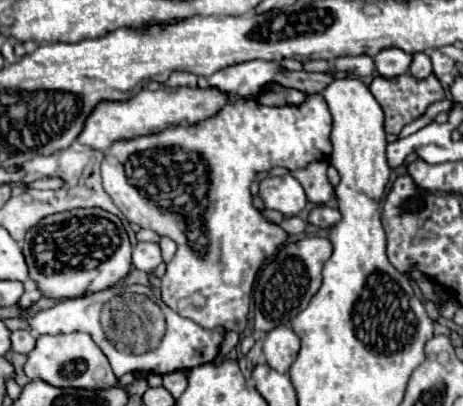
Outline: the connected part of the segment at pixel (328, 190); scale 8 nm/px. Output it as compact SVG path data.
M321 160L321 162L311 162L309 166L291 172L303 186L307 200L313 204L325 204L333 196L333 186L327 180L327 166L329 164Z

